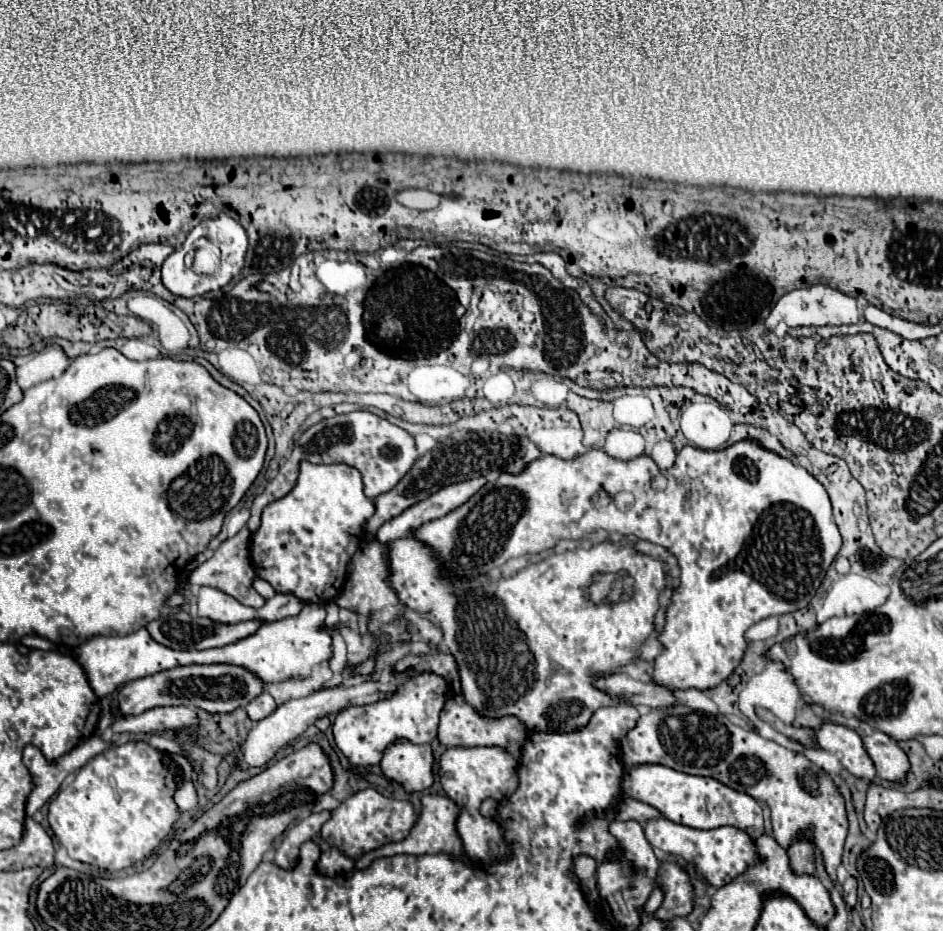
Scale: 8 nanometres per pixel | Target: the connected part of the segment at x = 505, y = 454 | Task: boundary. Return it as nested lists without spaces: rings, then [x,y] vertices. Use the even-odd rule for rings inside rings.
[[[466,433],[460,439],[442,439],[438,445],[416,459],[412,469],[398,481],[398,485],[374,499],[376,513],[366,521],[364,529],[374,535],[378,527],[392,517],[398,517],[406,507],[412,507],[414,503],[420,503],[422,499],[428,499],[434,491],[440,491],[442,487],[448,487],[450,483],[460,483],[466,479],[482,477],[490,471],[506,471],[510,475],[520,475],[526,469],[526,463],[532,463],[534,459],[542,457],[542,451],[536,447],[534,441],[528,437],[516,437],[516,435],[502,435],[502,433]]]

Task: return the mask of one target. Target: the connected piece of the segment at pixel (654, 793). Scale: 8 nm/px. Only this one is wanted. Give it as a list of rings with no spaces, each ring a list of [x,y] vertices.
[[[638,765],[628,769],[624,779],[624,797],[634,797],[642,803],[656,807],[664,817],[674,823],[688,825],[694,829],[716,829],[722,825],[738,827],[750,835],[750,839],[758,839],[764,833],[762,825],[762,809],[758,801],[746,793],[734,791],[724,783],[718,783],[710,777],[696,777],[674,771],[664,765]]]

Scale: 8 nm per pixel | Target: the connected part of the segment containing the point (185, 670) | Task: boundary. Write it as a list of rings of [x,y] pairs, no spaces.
[[[186,665],[130,681],[118,691],[116,705],[122,715],[138,715],[160,705],[194,705],[208,713],[232,713],[256,699],[264,687],[266,683],[262,683],[262,679],[258,679],[252,671],[246,671],[246,667]]]

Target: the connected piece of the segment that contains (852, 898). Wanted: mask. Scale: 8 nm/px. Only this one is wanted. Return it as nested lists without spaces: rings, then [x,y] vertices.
[[[848,877],[844,883],[842,883],[842,895],[844,895],[844,901],[846,901],[846,907],[852,911],[856,907],[856,879],[854,877]]]

